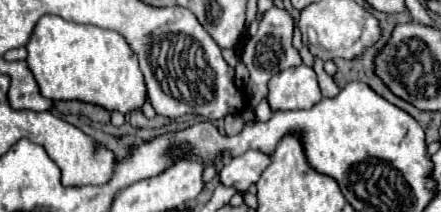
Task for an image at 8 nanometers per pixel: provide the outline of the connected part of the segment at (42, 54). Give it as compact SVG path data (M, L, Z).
M43 16L33 30L27 52L29 70L49 100L81 100L121 114L141 110L149 100L139 58L115 30L69 22L61 16Z

